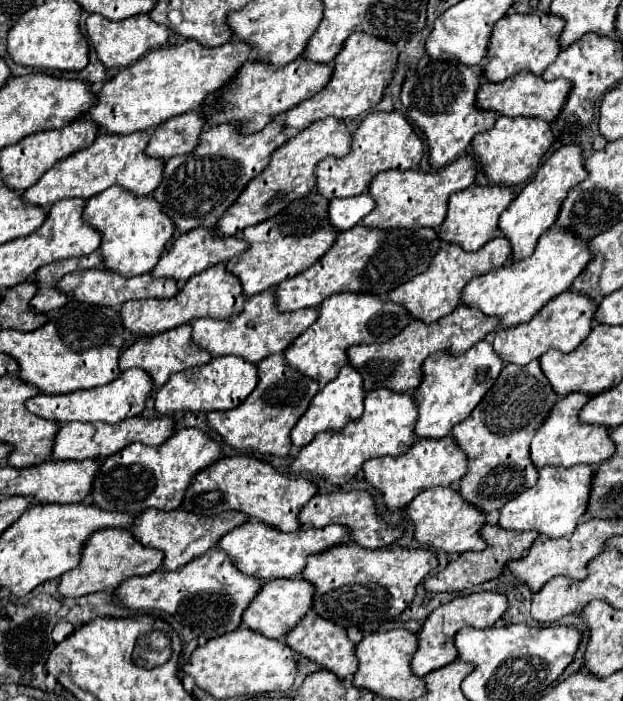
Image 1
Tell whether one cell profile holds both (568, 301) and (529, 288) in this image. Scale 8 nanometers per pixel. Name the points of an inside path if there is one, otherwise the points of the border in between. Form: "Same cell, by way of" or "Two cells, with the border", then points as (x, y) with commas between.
Two cells, with the border (496, 331), (508, 330), (509, 328), (519, 326), (519, 324), (530, 322), (545, 307), (549, 300), (563, 292), (570, 291)

